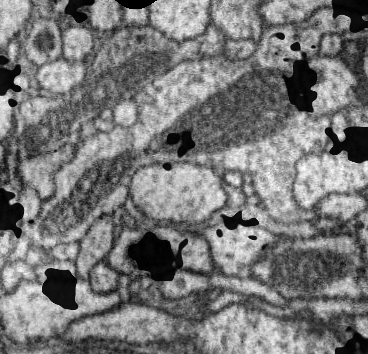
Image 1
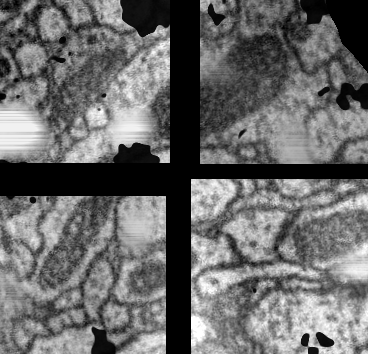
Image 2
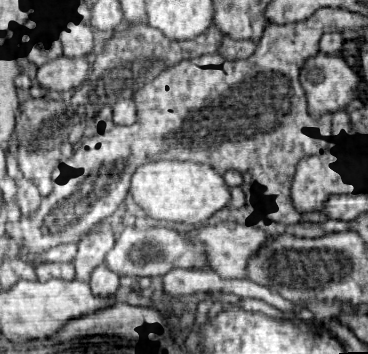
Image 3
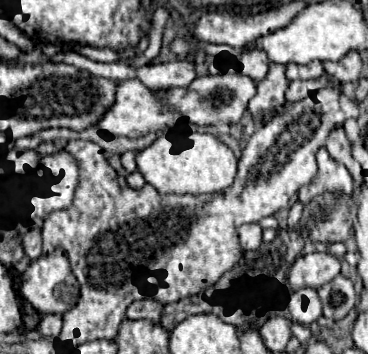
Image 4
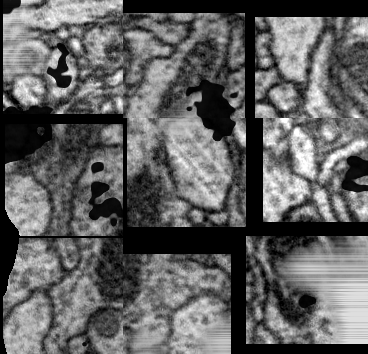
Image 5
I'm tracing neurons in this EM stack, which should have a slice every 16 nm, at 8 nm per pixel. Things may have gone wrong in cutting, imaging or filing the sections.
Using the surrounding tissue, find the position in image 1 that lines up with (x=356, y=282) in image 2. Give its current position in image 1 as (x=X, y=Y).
(x=317, y=320)

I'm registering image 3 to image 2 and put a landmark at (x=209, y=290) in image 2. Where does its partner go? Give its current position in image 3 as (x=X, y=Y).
(x=173, y=289)

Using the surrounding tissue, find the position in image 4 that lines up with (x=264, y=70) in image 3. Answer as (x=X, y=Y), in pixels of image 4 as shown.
(x=114, y=291)

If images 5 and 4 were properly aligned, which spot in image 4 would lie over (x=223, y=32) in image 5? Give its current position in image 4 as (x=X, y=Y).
(x=324, y=96)

